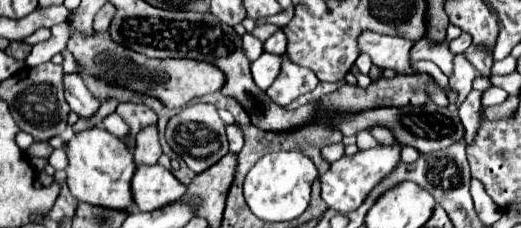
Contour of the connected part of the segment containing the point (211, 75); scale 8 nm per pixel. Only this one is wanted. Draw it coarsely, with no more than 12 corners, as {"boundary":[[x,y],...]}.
{"boundary":[[73,32],[79,74],[147,94],[167,108],[221,90],[199,60],[153,60],[109,32]]}

